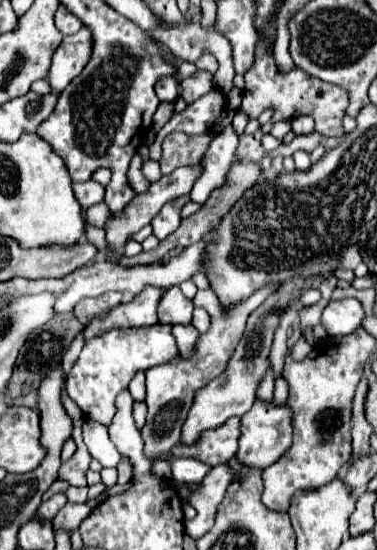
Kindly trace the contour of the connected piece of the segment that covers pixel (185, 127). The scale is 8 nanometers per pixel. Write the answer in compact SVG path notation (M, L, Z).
M213 89L213 93L207 93L199 101L191 103L183 113L175 113L169 119L169 123L157 133L155 143L149 147L149 159L159 161L161 143L173 131L181 131L181 133L187 133L191 137L207 133L211 123L215 123L215 119L221 115L223 107L225 107L225 95L221 91Z

